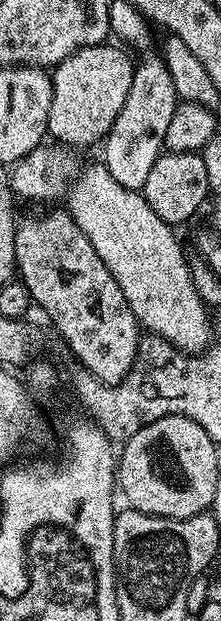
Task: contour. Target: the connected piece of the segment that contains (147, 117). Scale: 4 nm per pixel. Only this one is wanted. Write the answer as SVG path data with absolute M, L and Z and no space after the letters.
M158 54L149 56L143 64L140 62L136 66L133 85L129 85L129 97L125 97L125 105L121 105L117 121L113 121L101 143L101 162L109 169L109 173L113 173L113 178L119 184L125 185L125 189L142 192L145 177L149 177L149 169L153 169L164 150L169 125L180 102L173 77L169 77L169 69Z

